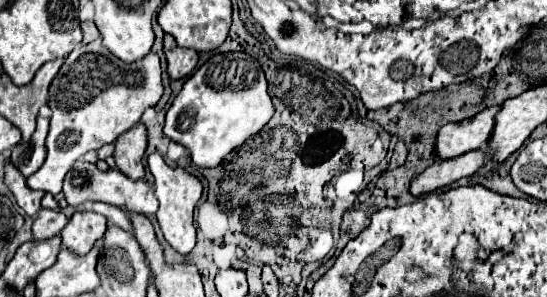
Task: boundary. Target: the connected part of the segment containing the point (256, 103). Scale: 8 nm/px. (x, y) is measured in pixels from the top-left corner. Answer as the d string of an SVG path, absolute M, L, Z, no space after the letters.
M215 53L189 79L173 99L165 135L187 147L191 159L201 169L217 167L233 149L239 149L247 139L257 135L275 109L267 93L267 81L257 59L247 53Z

